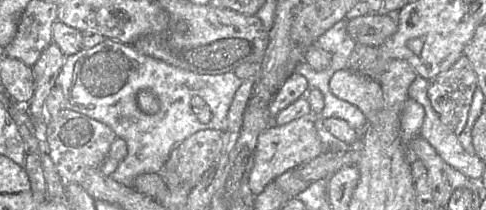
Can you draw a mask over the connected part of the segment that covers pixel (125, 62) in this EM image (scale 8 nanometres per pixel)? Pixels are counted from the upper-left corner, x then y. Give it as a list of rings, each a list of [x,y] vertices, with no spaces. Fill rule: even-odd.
[[[105,38],[98,45],[84,49],[65,58],[57,77],[56,85],[63,92],[62,109],[82,113],[92,119],[109,126],[118,138],[125,140],[128,148],[127,156],[119,163],[111,177],[116,182],[132,187],[133,180],[144,173],[160,173],[168,160],[171,151],[192,134],[206,129],[224,132],[228,124],[228,112],[237,90],[243,80],[234,71],[220,75],[202,75],[169,65],[161,60],[139,53],[133,46]],[[139,91],[153,91],[160,100],[160,110],[153,115],[143,113],[137,105]],[[198,96],[204,100],[211,111],[208,122],[201,122],[192,109],[191,100]]]

